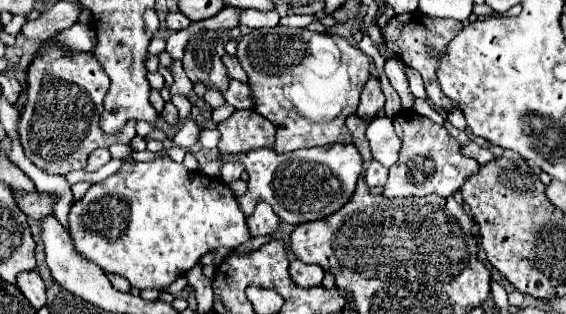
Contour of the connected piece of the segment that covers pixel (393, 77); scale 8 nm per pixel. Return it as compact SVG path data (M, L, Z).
M390 58L390 60L386 60L384 70L386 70L386 76L388 76L392 88L398 92L398 96L402 100L402 108L404 110L412 108L414 106L414 96L412 96L412 92L408 88L408 76L406 76L404 64L398 58Z

